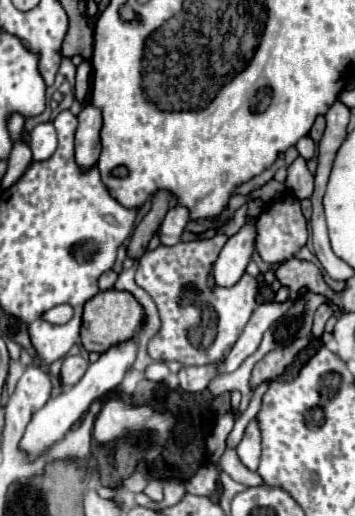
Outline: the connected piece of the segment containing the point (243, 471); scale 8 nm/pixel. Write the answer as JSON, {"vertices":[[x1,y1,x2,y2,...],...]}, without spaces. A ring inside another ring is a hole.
{"vertices":[[225,453,219,459,217,469,225,469,235,481,239,481,239,483,243,483,247,487,259,487,259,485,263,485,259,473,247,469,245,465,241,465,241,461,237,461,237,455,235,453]]}

